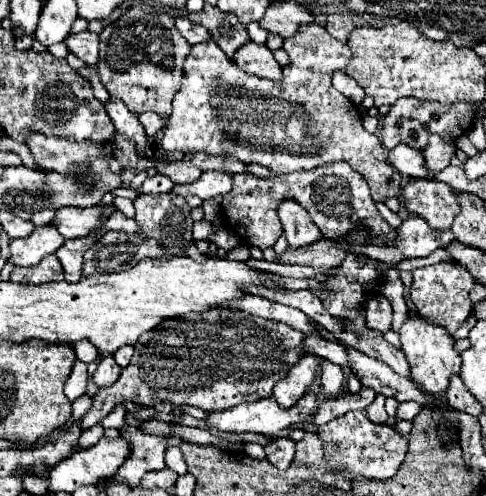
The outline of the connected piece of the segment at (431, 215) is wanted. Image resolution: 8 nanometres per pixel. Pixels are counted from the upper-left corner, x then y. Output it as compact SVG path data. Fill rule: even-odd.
M412 178L402 188L402 204L410 214L416 214L428 222L430 228L450 230L452 220L460 212L456 192L438 180Z

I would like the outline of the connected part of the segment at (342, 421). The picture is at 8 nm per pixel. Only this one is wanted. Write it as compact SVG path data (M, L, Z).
M364 410L348 412L324 426L316 426L316 434L324 442L326 468L334 472L348 472L350 478L388 480L398 472L398 466L404 462L408 450L406 438L402 434L398 434L392 426L376 426L368 420Z

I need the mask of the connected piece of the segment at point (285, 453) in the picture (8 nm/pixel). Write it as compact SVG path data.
M276 438L268 444L264 444L266 458L278 466L280 470L286 470L292 464L294 458L294 440L292 438Z

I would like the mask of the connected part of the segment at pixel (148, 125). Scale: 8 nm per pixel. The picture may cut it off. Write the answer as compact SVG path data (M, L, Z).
M142 112L138 114L138 120L142 122L144 130L146 130L146 136L154 136L158 130L162 130L166 126L166 116L160 116L160 114L152 114L152 112Z

